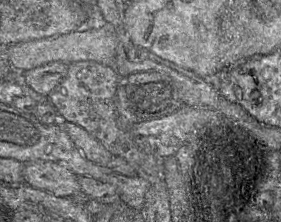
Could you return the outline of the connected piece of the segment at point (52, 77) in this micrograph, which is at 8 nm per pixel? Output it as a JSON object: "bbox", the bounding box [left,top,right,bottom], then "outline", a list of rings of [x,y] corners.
{"bbox":[23,61,68,96],"outline":[[[53,61],[23,72],[26,84],[36,93],[49,96],[49,93],[65,78],[68,63]]]}

